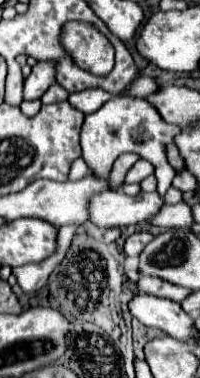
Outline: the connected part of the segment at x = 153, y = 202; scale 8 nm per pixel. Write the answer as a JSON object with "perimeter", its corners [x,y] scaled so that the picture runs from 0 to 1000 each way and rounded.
{"perimeter":[[[535,503],[455,524],[445,561],[455,561],[455,587],[475,587],[505,603],[605,603],[605,598],[655,598],[655,593],[705,593],[755,582],[805,550],[825,545],[825,524],[795,519],[795,508],[695,508],[685,519],[635,519],[605,503]]]}

